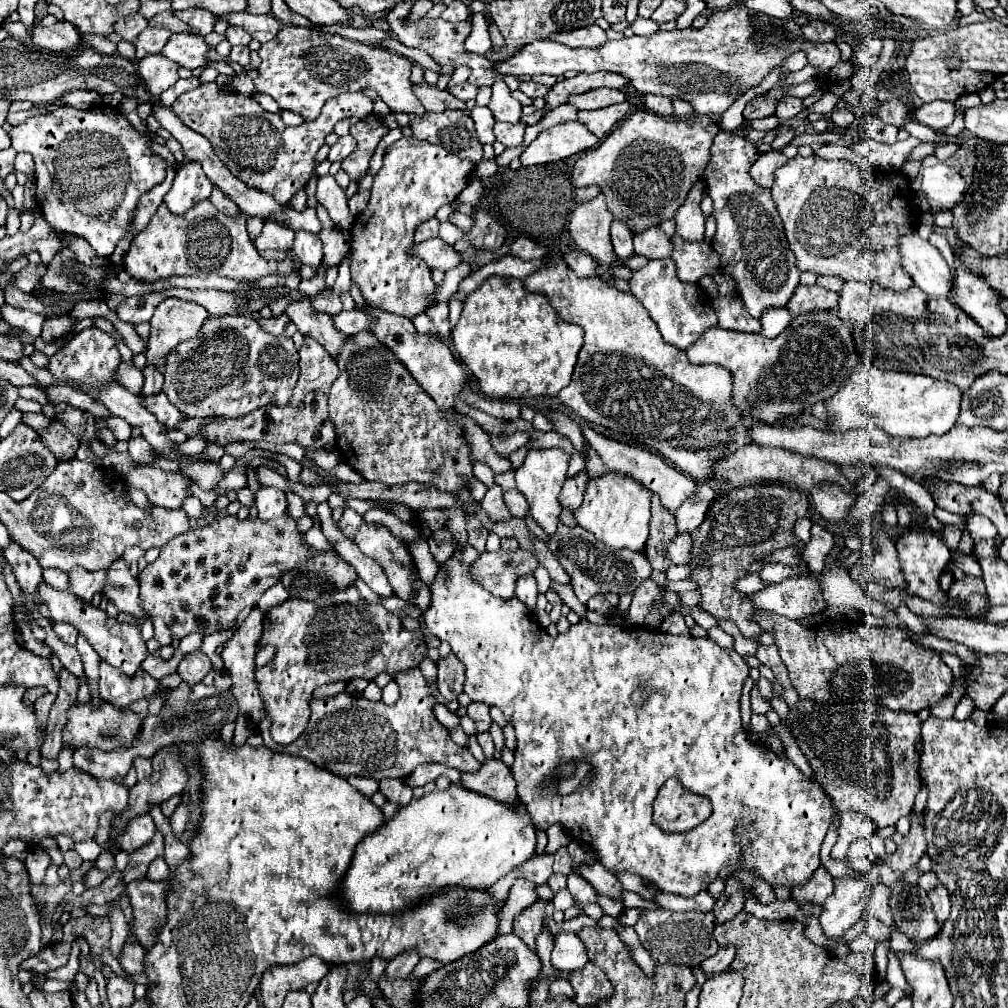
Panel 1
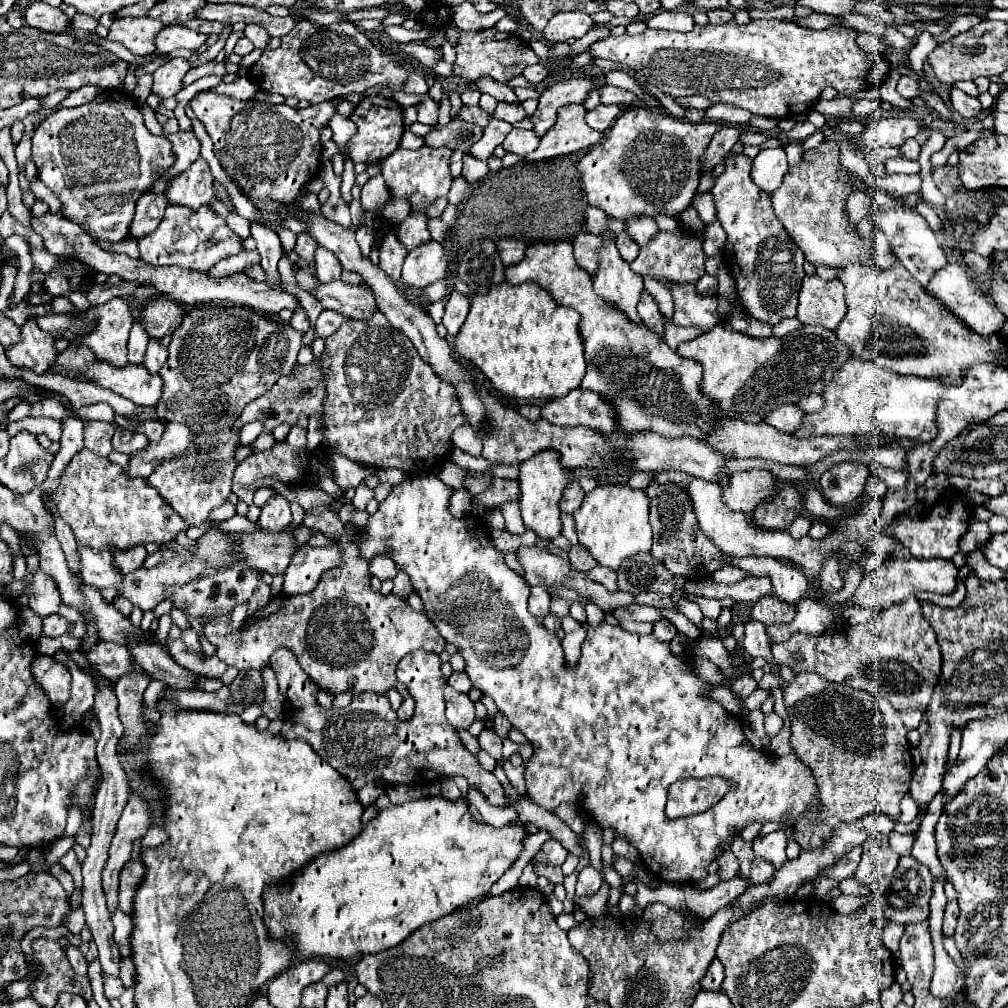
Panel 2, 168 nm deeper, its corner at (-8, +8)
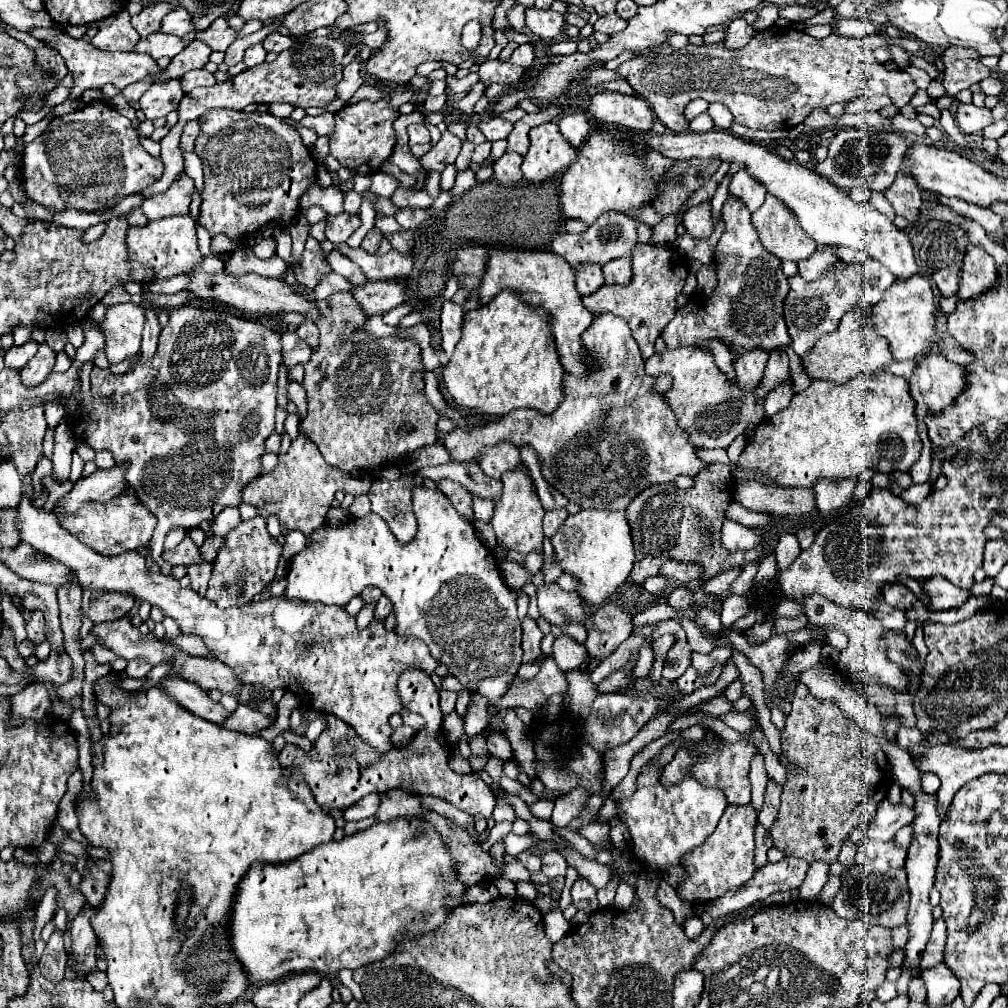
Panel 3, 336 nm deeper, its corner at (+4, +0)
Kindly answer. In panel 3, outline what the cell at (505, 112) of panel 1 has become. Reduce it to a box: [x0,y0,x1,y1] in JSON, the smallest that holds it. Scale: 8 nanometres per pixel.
[477,117,513,141]

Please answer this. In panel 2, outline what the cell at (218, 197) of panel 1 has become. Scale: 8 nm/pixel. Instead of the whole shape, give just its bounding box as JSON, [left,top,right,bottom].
[251,223,281,287]

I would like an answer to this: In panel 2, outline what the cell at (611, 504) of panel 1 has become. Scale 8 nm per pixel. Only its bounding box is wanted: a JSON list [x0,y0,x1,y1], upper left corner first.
[573,487,653,571]

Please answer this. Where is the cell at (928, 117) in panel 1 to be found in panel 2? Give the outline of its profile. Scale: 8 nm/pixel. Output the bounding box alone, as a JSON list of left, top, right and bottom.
[951,87,983,119]

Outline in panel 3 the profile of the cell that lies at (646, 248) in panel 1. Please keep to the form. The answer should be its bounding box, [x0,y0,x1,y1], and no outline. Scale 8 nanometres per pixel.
[551,211,637,265]

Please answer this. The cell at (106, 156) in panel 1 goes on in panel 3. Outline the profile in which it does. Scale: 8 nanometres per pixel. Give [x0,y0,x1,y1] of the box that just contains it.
[21,101,163,215]

